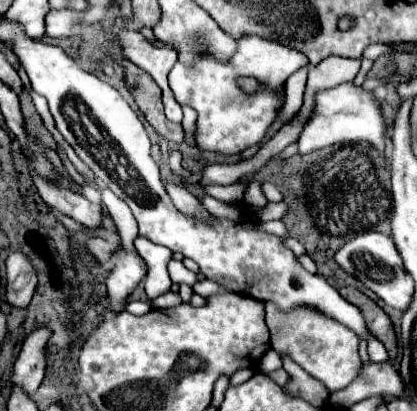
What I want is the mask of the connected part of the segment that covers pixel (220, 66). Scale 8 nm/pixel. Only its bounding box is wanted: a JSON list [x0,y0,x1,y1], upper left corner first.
[169,34,309,156]

